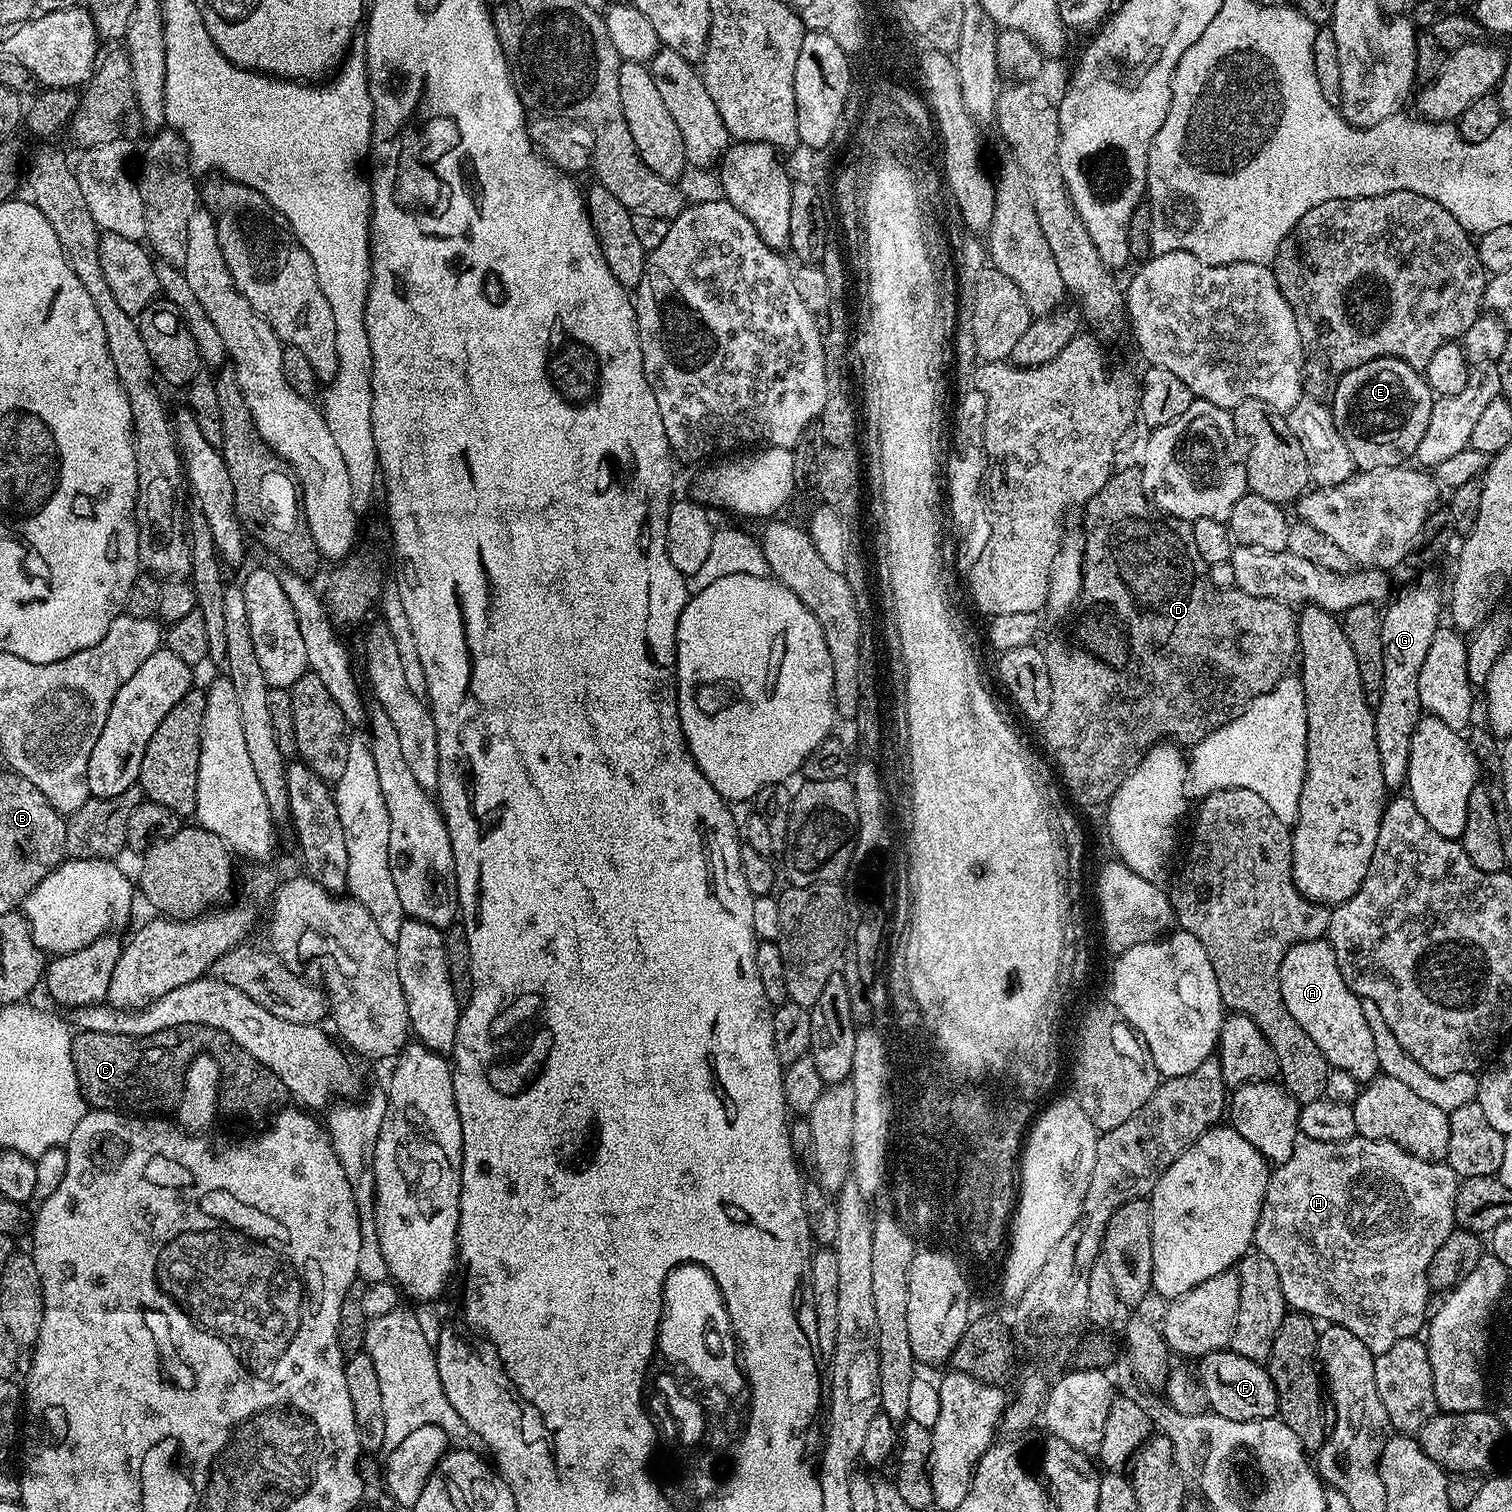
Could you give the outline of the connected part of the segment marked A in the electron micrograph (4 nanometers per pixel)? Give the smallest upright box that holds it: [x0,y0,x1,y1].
[1280,939,1380,1082]

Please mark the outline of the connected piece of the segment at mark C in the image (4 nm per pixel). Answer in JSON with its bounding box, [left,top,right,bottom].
[70,1026,194,1114]

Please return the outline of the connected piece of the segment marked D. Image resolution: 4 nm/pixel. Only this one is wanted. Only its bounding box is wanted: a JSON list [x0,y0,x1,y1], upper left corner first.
[1042,467,1298,808]

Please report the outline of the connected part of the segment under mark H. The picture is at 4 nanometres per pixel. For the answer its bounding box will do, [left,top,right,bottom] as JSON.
[1255,1135,1461,1354]

